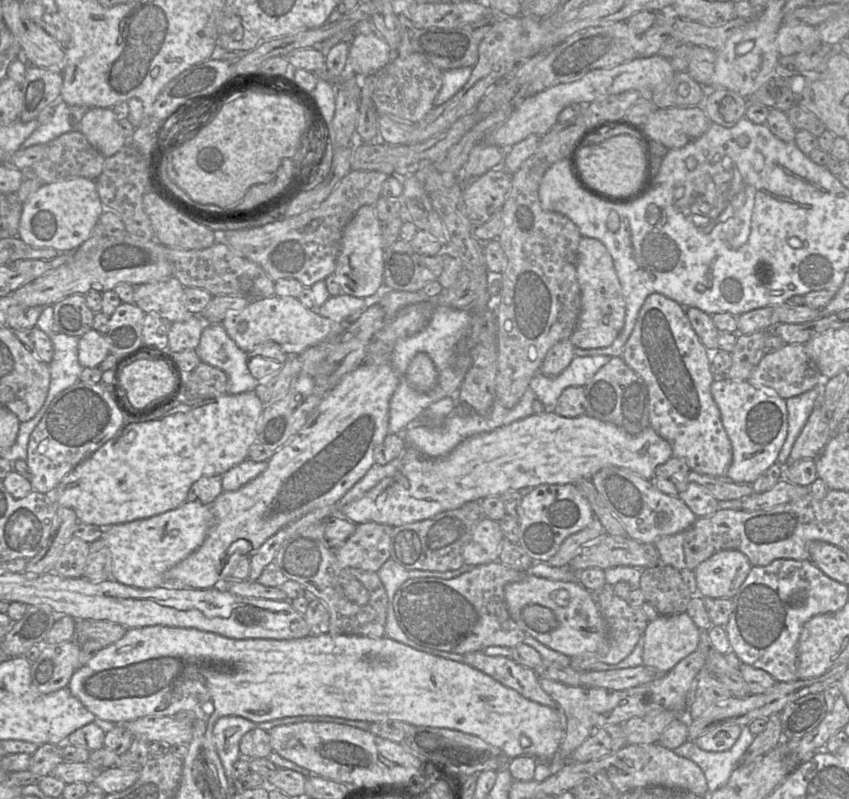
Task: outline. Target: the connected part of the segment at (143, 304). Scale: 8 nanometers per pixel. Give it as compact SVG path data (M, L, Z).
M174 276L134 286L134 304L145 313L156 312L172 323L195 315L185 306L185 287Z

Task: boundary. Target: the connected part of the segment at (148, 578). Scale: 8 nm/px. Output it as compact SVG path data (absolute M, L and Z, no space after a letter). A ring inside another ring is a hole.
M185 501L176 509L147 519L103 527L104 531L101 539L106 541L111 552L112 579L139 589L148 590L163 587L165 573L201 546L213 521L214 516L211 504Z

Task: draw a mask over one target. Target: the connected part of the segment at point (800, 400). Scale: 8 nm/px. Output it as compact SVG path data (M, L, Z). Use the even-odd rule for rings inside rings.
M822 385L785 400L788 412L788 432L776 463L786 465L795 441L803 430L814 407L818 404L821 391Z

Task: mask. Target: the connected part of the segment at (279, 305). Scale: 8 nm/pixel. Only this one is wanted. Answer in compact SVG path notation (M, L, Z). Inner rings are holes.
M269 296L253 299L246 307L229 311L221 322L227 334L244 352L257 345L275 342L288 356L299 356L304 350L339 333L345 324L336 324L314 309L305 308L295 297Z

